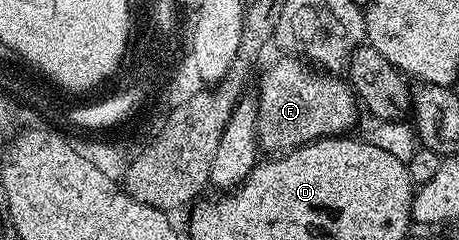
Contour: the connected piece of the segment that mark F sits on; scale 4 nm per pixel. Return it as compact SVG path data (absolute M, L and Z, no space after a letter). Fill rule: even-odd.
M281 56L277 63L261 78L261 87L255 93L257 103L257 140L265 152L284 152L300 146L303 142L314 142L316 138L345 136L357 122L359 99L348 81L339 79L329 72L320 72L308 61L297 56Z

